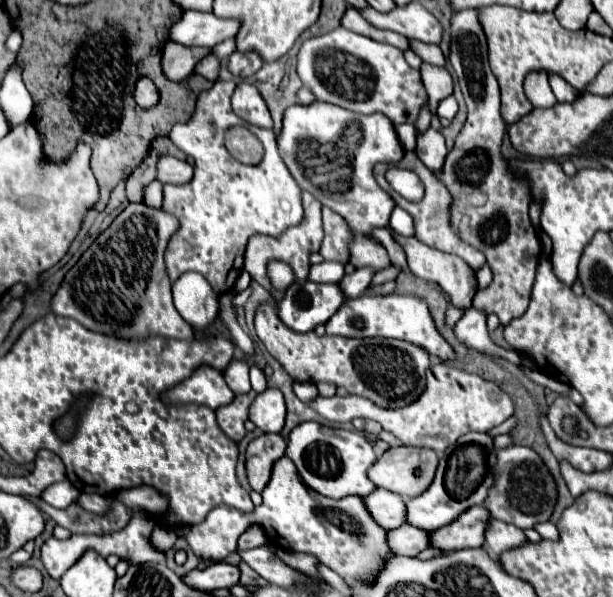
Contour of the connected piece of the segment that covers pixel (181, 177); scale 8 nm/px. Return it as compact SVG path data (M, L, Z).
M160 157L156 163L156 179L160 183L186 183L192 177L192 167L174 157Z

